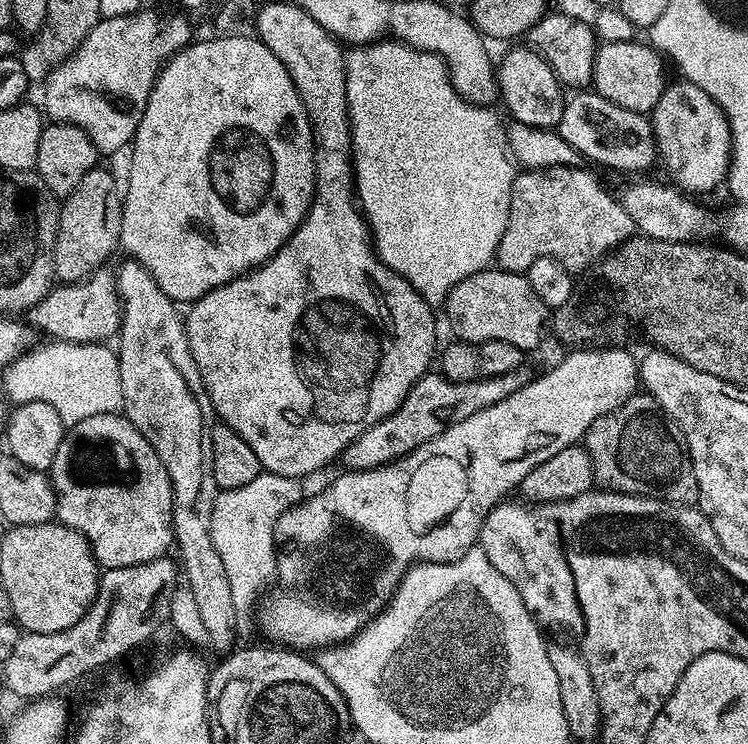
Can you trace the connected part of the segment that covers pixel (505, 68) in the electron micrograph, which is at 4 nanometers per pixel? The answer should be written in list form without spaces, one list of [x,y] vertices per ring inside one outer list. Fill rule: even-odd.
[[[521,46],[512,48],[495,69],[498,96],[508,107],[507,115],[515,123],[525,124],[537,130],[552,130],[557,127],[564,113],[565,89],[554,74],[554,70],[544,61],[535,48]],[[564,91],[564,92],[563,92]]]

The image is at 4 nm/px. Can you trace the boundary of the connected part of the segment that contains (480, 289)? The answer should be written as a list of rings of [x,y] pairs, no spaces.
[[[496,266],[458,282],[448,292],[442,312],[453,326],[455,339],[465,344],[510,342],[521,350],[529,350],[538,347],[550,332],[550,309],[534,294],[527,275],[506,272]]]

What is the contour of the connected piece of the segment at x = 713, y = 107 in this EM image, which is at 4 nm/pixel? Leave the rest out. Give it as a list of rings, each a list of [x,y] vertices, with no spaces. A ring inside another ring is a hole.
[[[683,78],[677,81],[677,84],[669,83],[665,87],[650,113],[656,150],[673,176],[671,179],[685,193],[708,192],[725,183],[728,165],[732,162],[730,126],[726,114],[706,90]]]

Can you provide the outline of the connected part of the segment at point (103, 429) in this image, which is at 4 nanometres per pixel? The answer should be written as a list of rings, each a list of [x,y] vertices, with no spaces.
[[[115,412],[110,414],[94,414],[82,422],[71,425],[65,431],[62,438],[62,446],[58,446],[58,454],[54,454],[54,462],[50,469],[50,479],[52,481],[52,488],[56,492],[55,519],[59,523],[65,524],[70,530],[81,532],[88,539],[88,544],[92,548],[96,563],[100,565],[101,569],[107,570],[110,568],[121,568],[122,566],[134,566],[142,562],[157,560],[159,556],[163,556],[169,551],[167,548],[171,549],[173,547],[172,483],[170,482],[170,474],[166,474],[166,466],[162,466],[162,458],[158,458],[154,446],[150,446],[150,442],[146,442],[146,438],[128,421],[127,416]]]

